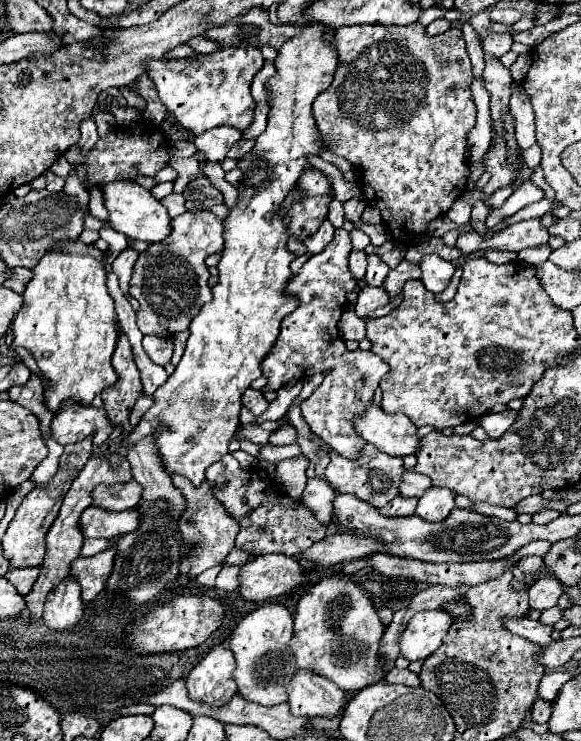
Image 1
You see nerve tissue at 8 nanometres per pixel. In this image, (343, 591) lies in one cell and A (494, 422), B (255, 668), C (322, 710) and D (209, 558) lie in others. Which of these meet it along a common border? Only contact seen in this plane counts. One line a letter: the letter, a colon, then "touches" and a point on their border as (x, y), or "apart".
A: apart
B: touches (290, 642)
C: touches (325, 678)
D: apart

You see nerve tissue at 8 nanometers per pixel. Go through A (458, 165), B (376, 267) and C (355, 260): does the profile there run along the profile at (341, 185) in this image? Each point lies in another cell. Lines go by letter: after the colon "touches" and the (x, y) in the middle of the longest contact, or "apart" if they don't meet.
A: touches (360, 187)
B: apart
C: apart

